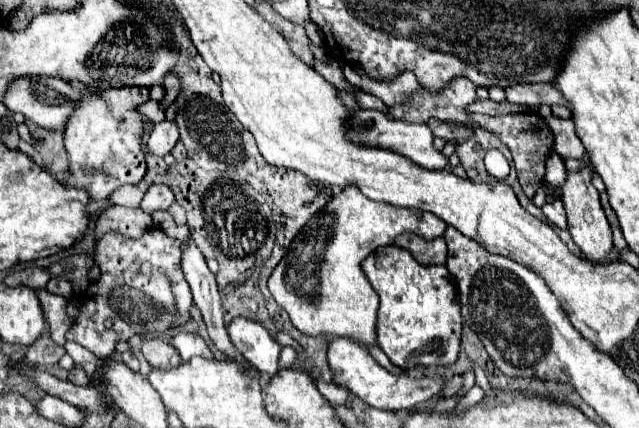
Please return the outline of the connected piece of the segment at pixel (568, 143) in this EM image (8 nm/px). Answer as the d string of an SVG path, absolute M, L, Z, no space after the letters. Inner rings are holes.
M558 116L546 118L548 126L552 128L552 134L556 134L556 152L562 158L582 158L584 156L584 146L580 144L580 138L576 136L574 124L570 120L562 120Z

